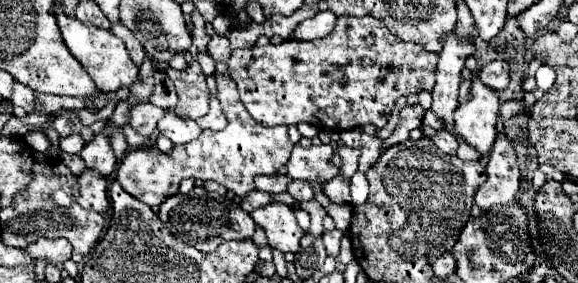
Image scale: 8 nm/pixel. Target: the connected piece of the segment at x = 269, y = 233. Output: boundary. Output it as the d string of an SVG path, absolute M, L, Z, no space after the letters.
M268 204L252 212L256 224L260 224L266 232L268 246L278 248L280 252L296 252L300 246L300 238L304 230L298 226L294 212L284 204Z

